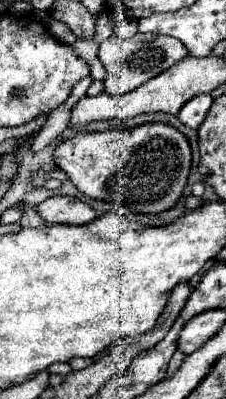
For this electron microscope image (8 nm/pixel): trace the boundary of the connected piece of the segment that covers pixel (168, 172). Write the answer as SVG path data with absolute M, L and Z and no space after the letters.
M148 122L126 130L76 132L54 148L54 162L84 196L118 206L126 198L128 204L138 204L148 214L164 212L182 198L190 160L186 136L162 122Z

